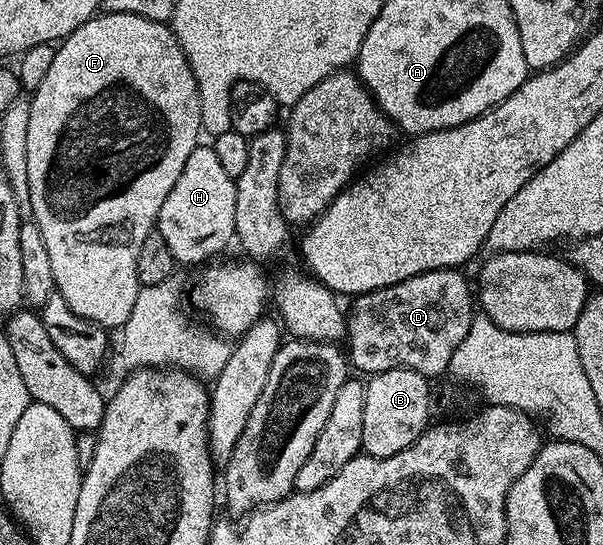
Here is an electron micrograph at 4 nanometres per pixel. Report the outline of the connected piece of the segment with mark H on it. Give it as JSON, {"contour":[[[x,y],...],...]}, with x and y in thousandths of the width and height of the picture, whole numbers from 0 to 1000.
{"contour":[[[332,262],[312,284],[292,343],[279,350],[272,380],[262,389],[259,426],[272,431],[284,457],[290,481],[308,486],[328,486],[347,481],[380,442],[390,440],[388,411],[391,409],[391,343],[390,327],[371,314],[358,277],[342,262]]]}

